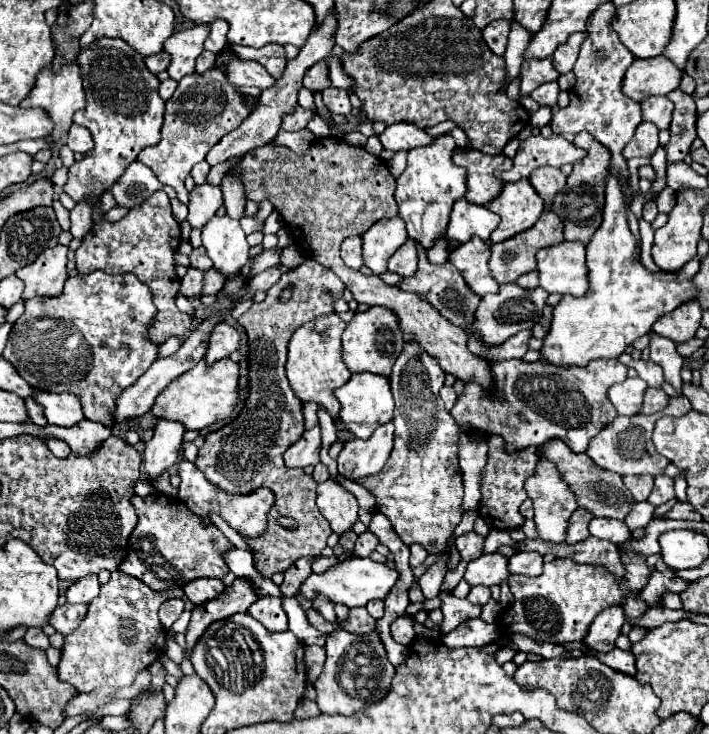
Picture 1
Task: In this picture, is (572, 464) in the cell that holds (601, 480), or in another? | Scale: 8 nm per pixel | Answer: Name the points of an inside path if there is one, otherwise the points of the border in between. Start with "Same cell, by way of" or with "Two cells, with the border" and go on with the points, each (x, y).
Same cell, by way of (589, 472)

